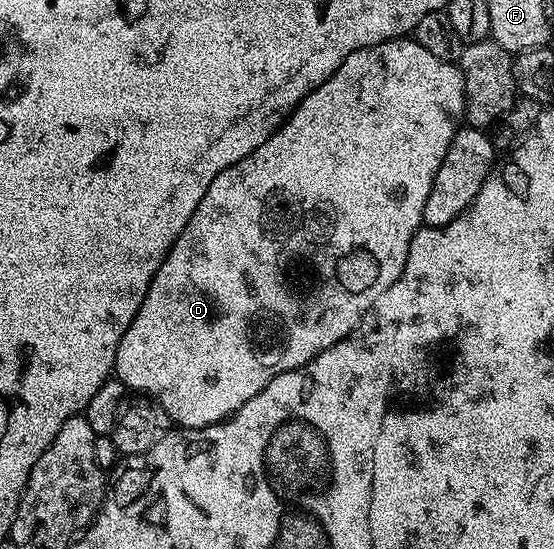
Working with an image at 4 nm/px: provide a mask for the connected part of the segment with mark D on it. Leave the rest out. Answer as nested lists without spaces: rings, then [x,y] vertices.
[[[402,38],[388,40],[363,50],[355,50],[315,90],[306,94],[289,114],[288,120],[277,131],[272,132],[247,158],[235,162],[203,194],[203,202],[191,214],[191,222],[181,231],[181,236],[171,246],[167,258],[159,266],[127,334],[119,342],[116,379],[122,380],[126,389],[137,394],[152,396],[167,410],[170,421],[182,428],[205,428],[208,424],[219,424],[238,412],[244,404],[251,402],[271,378],[287,370],[295,370],[313,360],[323,350],[335,346],[359,326],[359,322],[371,310],[371,306],[403,274],[407,262],[407,250],[411,238],[422,227],[423,202],[431,194],[439,162],[451,146],[457,129],[462,127],[465,114],[465,83],[460,67],[456,63],[435,58],[435,54],[423,50],[416,40]]]

